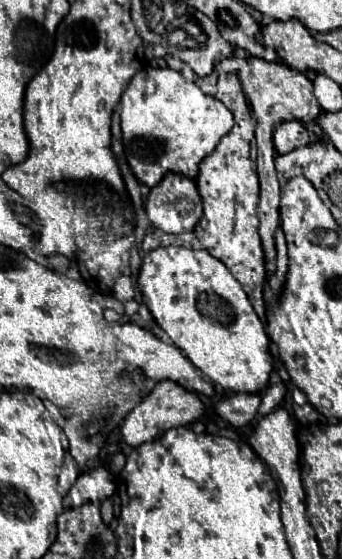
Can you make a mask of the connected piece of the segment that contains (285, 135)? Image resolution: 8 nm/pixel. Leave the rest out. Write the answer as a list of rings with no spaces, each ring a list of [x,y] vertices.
[[[285,121],[275,129],[273,141],[277,153],[289,153],[291,149],[307,145],[311,141],[311,133],[301,121]]]

